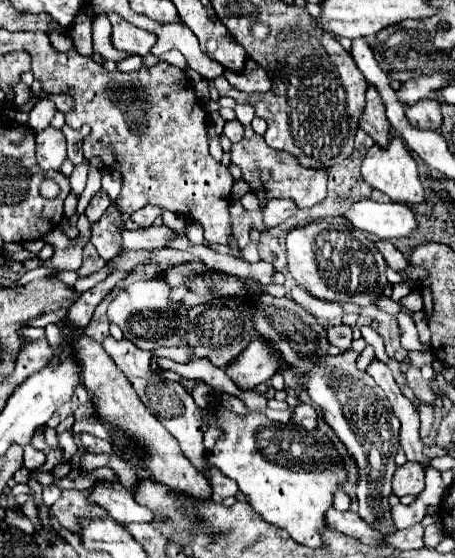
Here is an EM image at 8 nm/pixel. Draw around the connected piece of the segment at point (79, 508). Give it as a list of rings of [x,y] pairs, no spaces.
[[[64,489],[62,497],[52,505],[52,515],[68,529],[76,529],[78,517],[106,517],[104,509],[88,501],[88,491]]]

